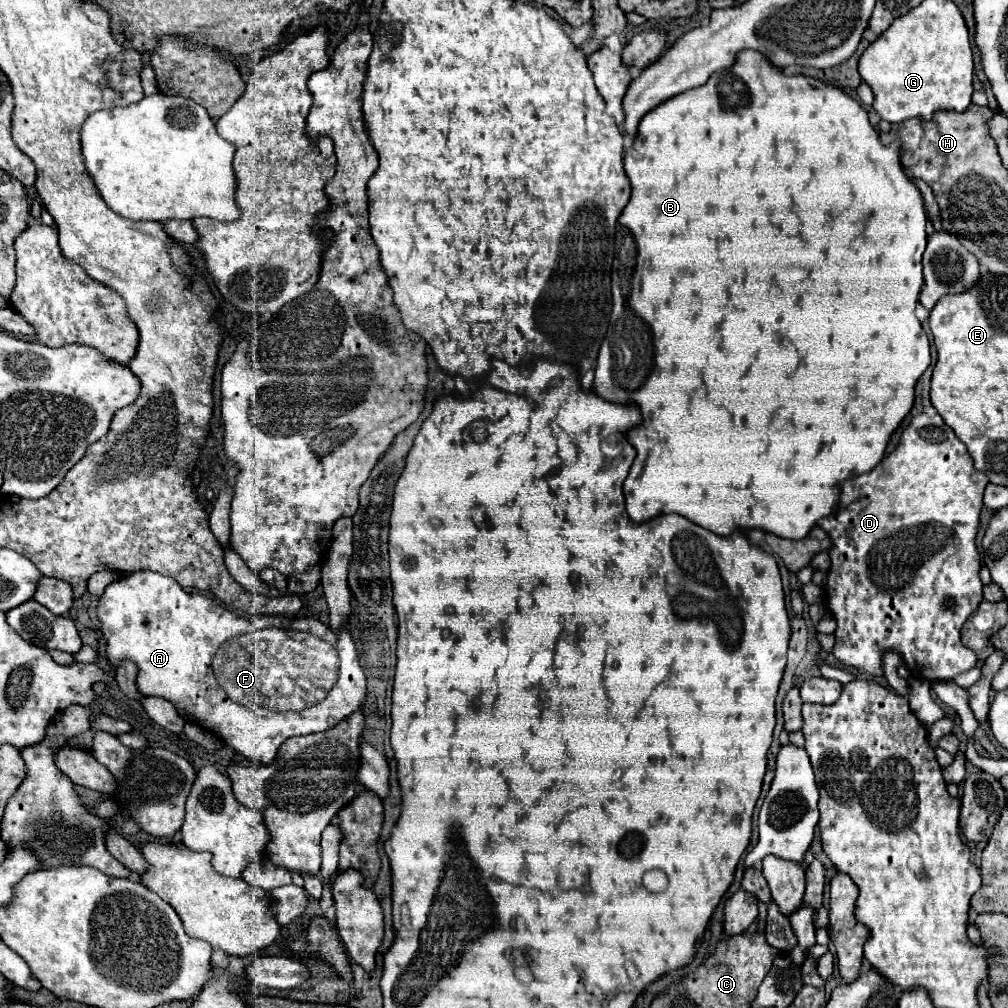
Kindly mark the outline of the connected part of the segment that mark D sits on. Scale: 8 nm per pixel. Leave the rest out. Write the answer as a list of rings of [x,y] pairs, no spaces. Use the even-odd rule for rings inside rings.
[[[916,415],[912,419],[912,423],[904,429],[904,435],[900,439],[900,445],[896,447],[894,453],[890,453],[888,457],[882,459],[882,463],[874,469],[874,471],[868,471],[868,473],[862,473],[858,475],[856,479],[848,479],[846,483],[842,483],[842,499],[840,499],[840,509],[830,515],[830,517],[824,517],[818,521],[818,525],[832,537],[832,543],[834,547],[830,549],[830,559],[832,559],[832,567],[828,571],[828,585],[826,585],[826,599],[828,599],[828,607],[830,607],[830,613],[836,617],[838,621],[838,627],[836,627],[836,643],[834,643],[834,657],[844,663],[846,667],[854,667],[858,671],[864,671],[864,673],[870,673],[870,675],[882,675],[882,655],[886,651],[896,651],[902,655],[902,659],[908,665],[908,671],[912,677],[916,679],[922,679],[922,681],[950,681],[954,675],[958,673],[964,673],[968,669],[972,669],[976,665],[976,655],[974,651],[970,651],[968,647],[962,645],[960,641],[960,629],[962,625],[966,623],[966,619],[976,611],[976,607],[980,605],[982,601],[982,581],[980,581],[980,555],[978,555],[978,549],[976,549],[976,533],[978,533],[978,525],[980,525],[980,509],[982,509],[982,493],[988,485],[988,477],[974,469],[974,463],[972,463],[972,457],[968,455],[964,443],[958,441],[958,437],[954,435],[954,431],[944,425],[944,419],[940,415]],[[946,599],[952,599],[956,603],[954,609],[946,609],[944,607],[944,601]]]

